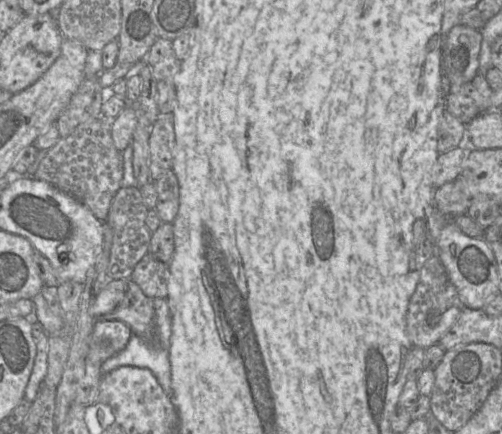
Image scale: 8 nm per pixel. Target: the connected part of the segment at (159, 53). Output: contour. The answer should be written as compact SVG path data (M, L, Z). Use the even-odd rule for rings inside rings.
M158 37L146 59L157 85L157 106L160 114L171 113L175 107L174 78L180 70L180 62L174 53L172 41Z

